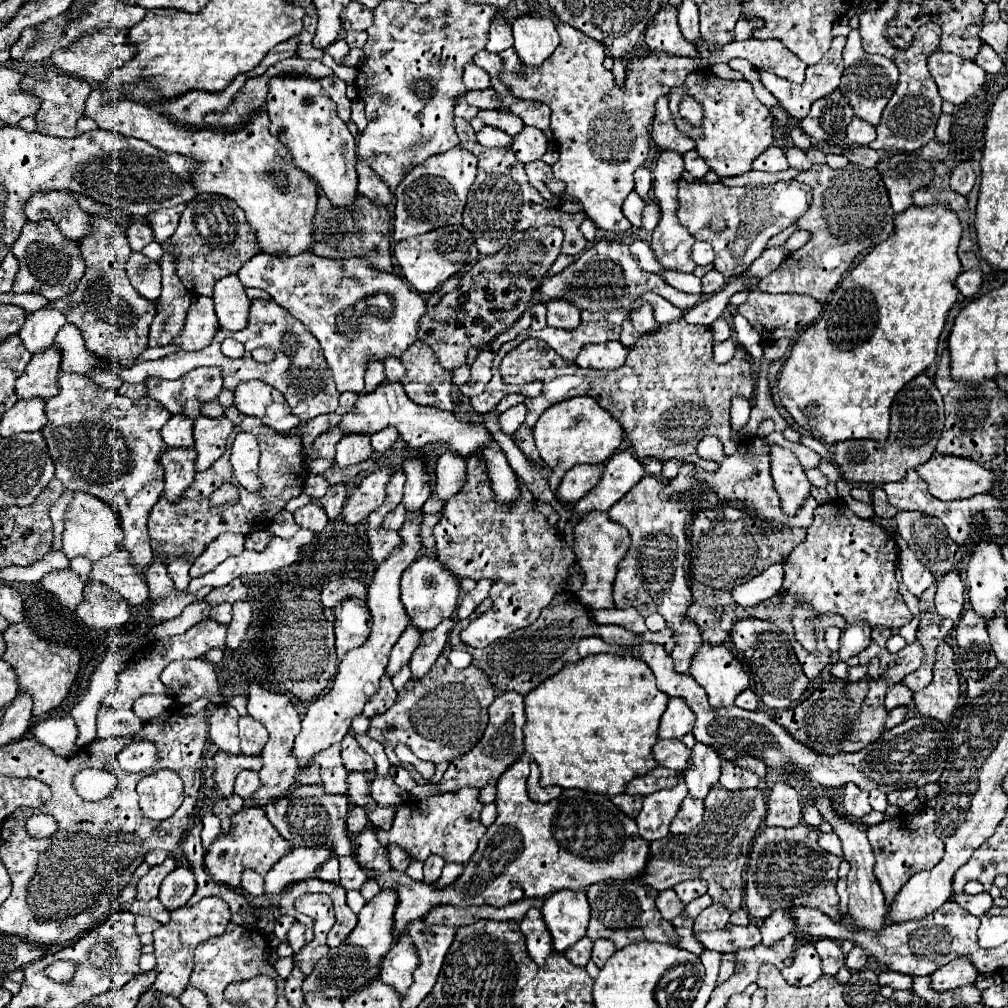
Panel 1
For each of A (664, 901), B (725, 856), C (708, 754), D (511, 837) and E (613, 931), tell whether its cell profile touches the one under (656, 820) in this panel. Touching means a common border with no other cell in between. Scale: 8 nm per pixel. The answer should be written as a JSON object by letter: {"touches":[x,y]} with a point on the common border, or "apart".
{"A":"apart","B":{"touches":[660,839]},"C":{"touches":[685,783]},"D":{"touches":[638,832]},"E":"apart"}

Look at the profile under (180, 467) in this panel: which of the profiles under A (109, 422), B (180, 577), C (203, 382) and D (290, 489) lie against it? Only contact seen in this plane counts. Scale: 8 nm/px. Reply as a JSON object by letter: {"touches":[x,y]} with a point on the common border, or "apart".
{"A":{"touches":[163,471]},"B":"apart","C":"apart","D":{"touches":[183,492]}}

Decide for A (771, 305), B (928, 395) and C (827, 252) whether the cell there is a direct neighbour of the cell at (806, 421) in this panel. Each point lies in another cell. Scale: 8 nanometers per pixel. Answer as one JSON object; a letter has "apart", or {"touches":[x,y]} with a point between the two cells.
{"A":{"touches":[812,323]},"B":{"touches":[889,422]},"C":{"touches":[882,241]}}

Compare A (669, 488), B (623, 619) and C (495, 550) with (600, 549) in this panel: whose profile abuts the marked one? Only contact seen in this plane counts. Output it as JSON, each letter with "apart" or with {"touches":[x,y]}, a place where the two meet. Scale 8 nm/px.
{"A":{"touches":[623,556]},"B":{"touches":[603,608]},"C":{"touches":[574,555]}}

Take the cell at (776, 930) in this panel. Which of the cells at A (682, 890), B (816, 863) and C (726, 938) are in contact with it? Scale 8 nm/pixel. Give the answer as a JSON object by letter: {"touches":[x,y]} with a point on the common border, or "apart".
{"A":"apart","B":{"touches":[773,912]},"C":{"touches":[760,934]}}

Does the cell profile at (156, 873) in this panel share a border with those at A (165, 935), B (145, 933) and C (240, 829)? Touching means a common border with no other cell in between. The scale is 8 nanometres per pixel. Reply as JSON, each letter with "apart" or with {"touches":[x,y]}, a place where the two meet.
{"A":"apart","B":"apart","C":"apart"}

